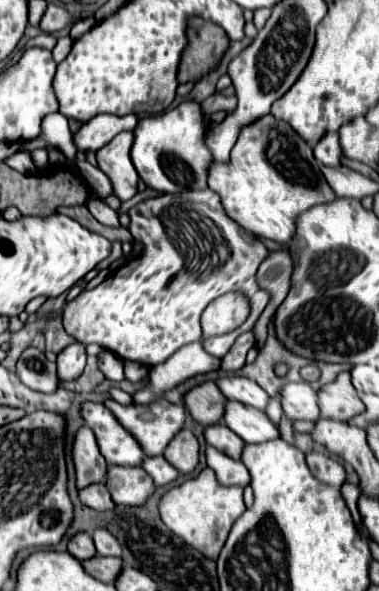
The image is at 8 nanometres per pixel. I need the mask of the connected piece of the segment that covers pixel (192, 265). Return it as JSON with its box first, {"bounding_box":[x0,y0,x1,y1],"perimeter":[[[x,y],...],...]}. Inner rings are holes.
{"bounding_box":[62,190,270,368],"perimeter":[[[200,190],[188,194],[164,194],[134,206],[128,214],[130,214],[132,236],[144,242],[142,256],[134,260],[134,266],[118,268],[94,290],[84,290],[78,298],[70,300],[62,316],[66,332],[74,336],[78,342],[100,344],[108,348],[112,354],[116,354],[118,358],[142,362],[148,368],[166,362],[176,350],[192,342],[200,342],[210,356],[218,360],[224,358],[234,346],[236,338],[254,328],[256,320],[260,318],[260,314],[270,302],[270,292],[260,288],[256,282],[256,270],[260,262],[268,258],[270,250],[256,234],[244,230],[240,224],[228,218],[228,214],[220,204],[220,196],[212,190]],[[228,292],[240,292],[250,300],[252,322],[244,322],[242,326],[238,326],[228,334],[204,338],[202,324],[200,324],[200,316],[204,308],[212,300]]]}

